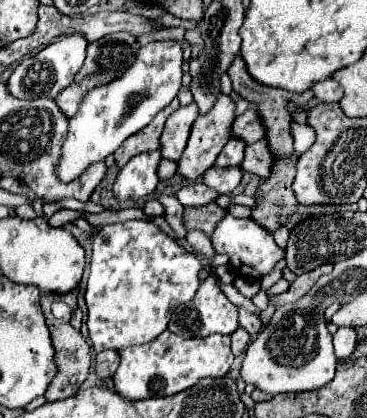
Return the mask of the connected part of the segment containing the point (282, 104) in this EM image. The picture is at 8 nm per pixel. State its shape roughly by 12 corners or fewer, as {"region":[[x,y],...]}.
{"region":[[235,58],[233,90],[255,104],[273,156],[251,218],[271,234],[295,214],[289,104],[303,108],[313,90],[291,94],[259,86]]}

